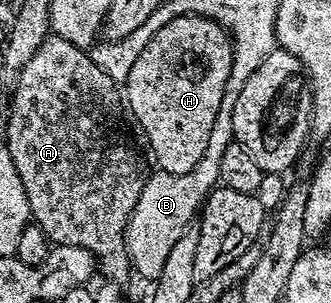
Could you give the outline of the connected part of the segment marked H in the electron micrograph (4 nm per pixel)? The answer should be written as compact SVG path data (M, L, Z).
M202 16L175 18L141 51L124 83L128 112L138 119L159 169L188 174L204 158L225 82L232 71L234 41L216 21Z

